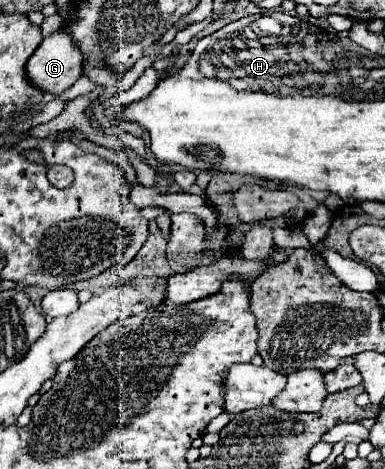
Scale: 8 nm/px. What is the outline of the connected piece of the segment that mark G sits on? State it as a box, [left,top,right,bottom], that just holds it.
[26,31,82,95]

